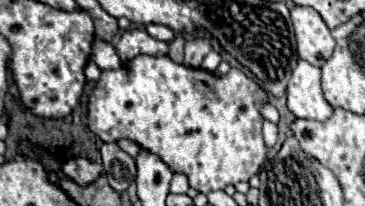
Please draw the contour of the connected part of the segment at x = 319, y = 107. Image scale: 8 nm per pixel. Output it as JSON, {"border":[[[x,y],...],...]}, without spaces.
{"border":[[[300,60],[286,90],[288,108],[296,118],[326,120],[332,116],[334,108],[324,100],[320,88],[320,68]]]}

